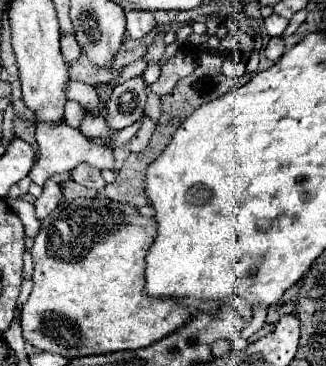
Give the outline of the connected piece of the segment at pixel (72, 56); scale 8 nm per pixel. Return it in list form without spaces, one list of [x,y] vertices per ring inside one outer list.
[[[74,34],[62,36],[60,46],[62,46],[62,56],[64,56],[66,64],[72,64],[72,62],[76,62],[80,58],[80,48],[78,48],[78,42],[76,42]]]

